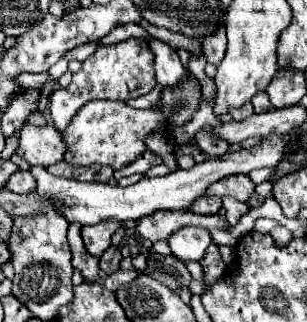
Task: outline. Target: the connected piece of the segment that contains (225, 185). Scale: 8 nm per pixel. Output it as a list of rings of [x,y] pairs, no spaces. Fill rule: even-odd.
[[[238,174],[238,176],[226,176],[214,184],[208,186],[206,190],[208,196],[232,196],[240,202],[246,202],[254,194],[254,184],[250,182],[248,176]]]

